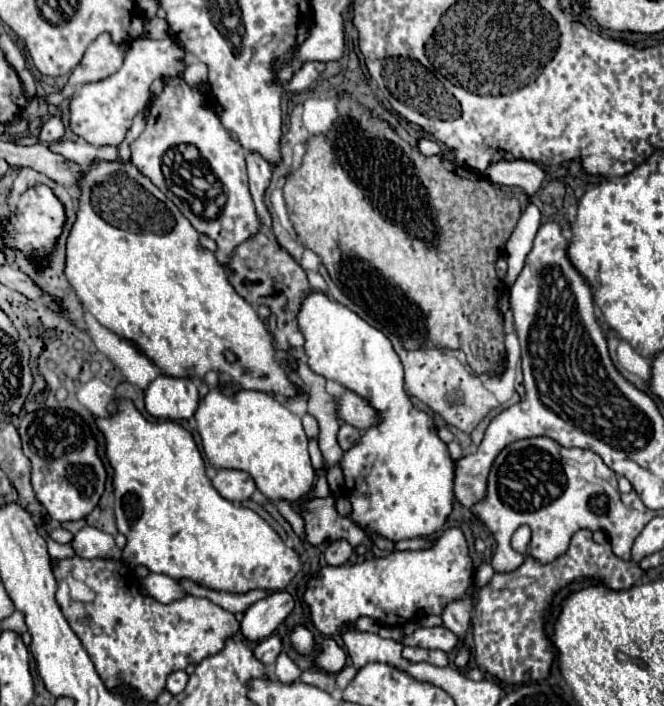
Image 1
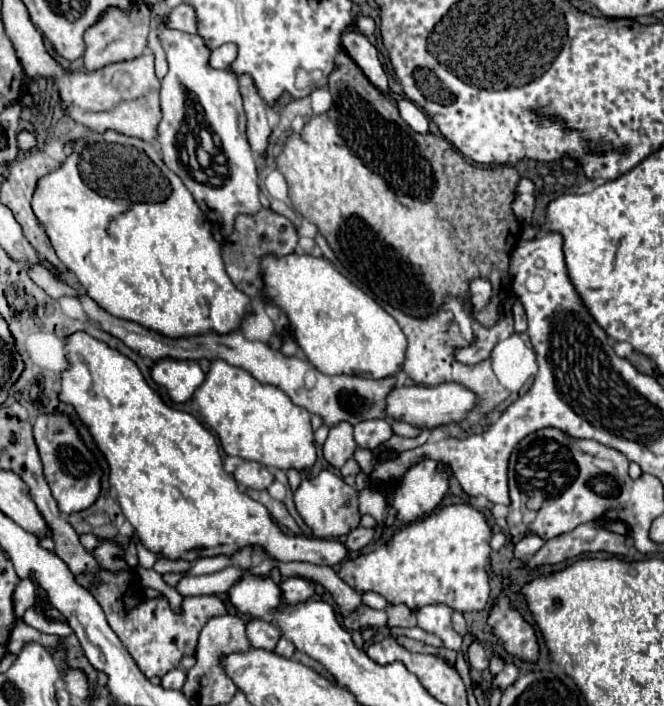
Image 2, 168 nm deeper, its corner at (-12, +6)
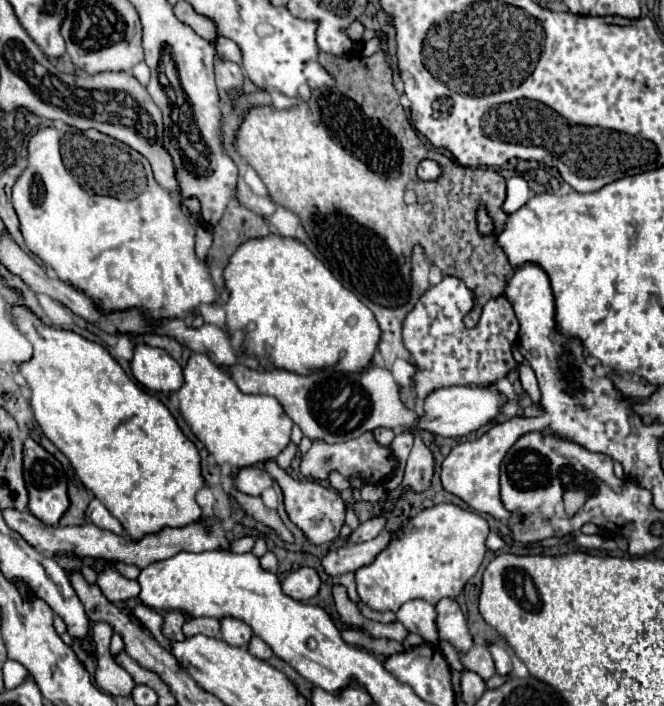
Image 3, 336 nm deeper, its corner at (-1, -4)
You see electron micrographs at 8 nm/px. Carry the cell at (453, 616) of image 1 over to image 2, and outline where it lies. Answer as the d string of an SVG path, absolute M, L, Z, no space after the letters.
M474 642L474 644L470 646L470 650L468 650L468 662L470 662L470 666L472 666L474 670L480 670L480 672L488 670L488 656L486 656L484 648L482 648L478 642Z

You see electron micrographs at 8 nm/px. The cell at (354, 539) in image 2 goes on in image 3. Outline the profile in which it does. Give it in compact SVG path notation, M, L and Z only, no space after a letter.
M375 516L367 522L361 522L357 530L353 530L353 534L349 536L349 542L351 544L361 544L361 542L367 542L367 540L373 540L375 536L379 536L385 528L385 518L383 516Z

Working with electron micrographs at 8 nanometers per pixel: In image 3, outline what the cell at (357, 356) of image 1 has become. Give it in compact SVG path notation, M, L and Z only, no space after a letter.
M267 236L259 240L247 240L237 248L229 258L225 268L225 288L229 292L229 302L223 306L227 312L227 330L235 332L245 328L249 322L255 324L255 330L245 338L245 354L269 356L277 368L309 374L327 366L335 366L343 374L361 374L369 368L377 346L381 340L379 324L373 312L361 304L361 300L347 290L301 242Z

